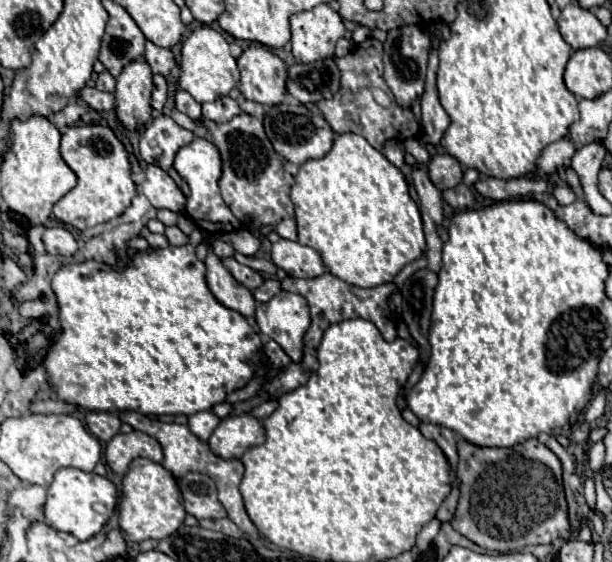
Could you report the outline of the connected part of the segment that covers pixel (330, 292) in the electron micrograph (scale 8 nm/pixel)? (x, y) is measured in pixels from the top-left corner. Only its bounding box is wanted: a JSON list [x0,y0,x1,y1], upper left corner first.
[282,273,398,351]

